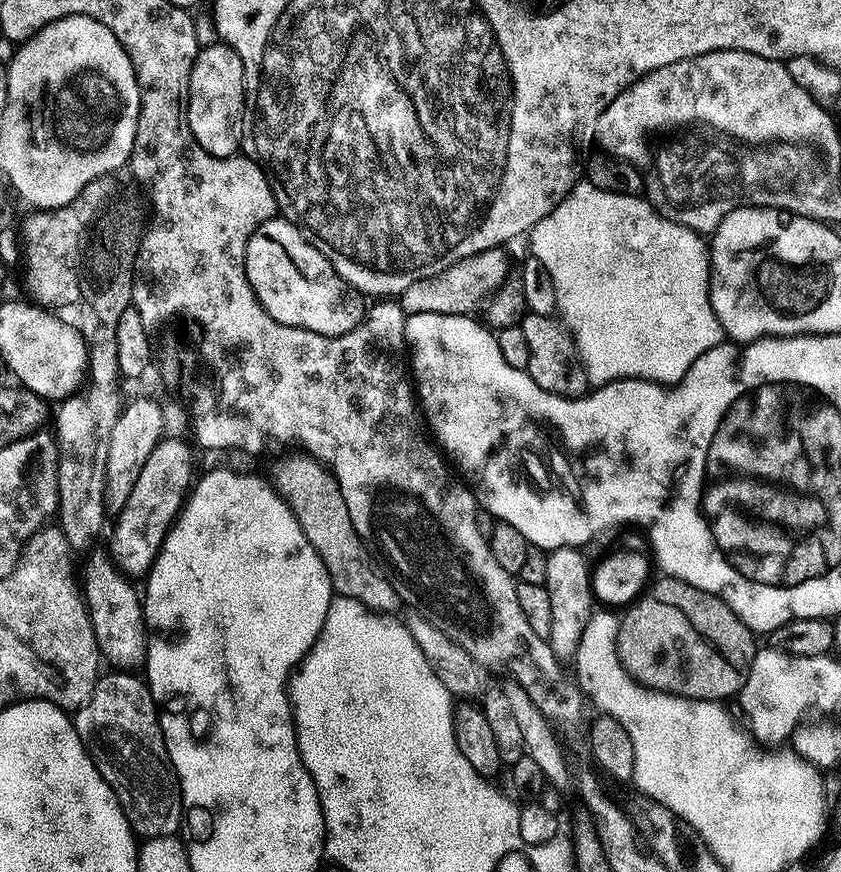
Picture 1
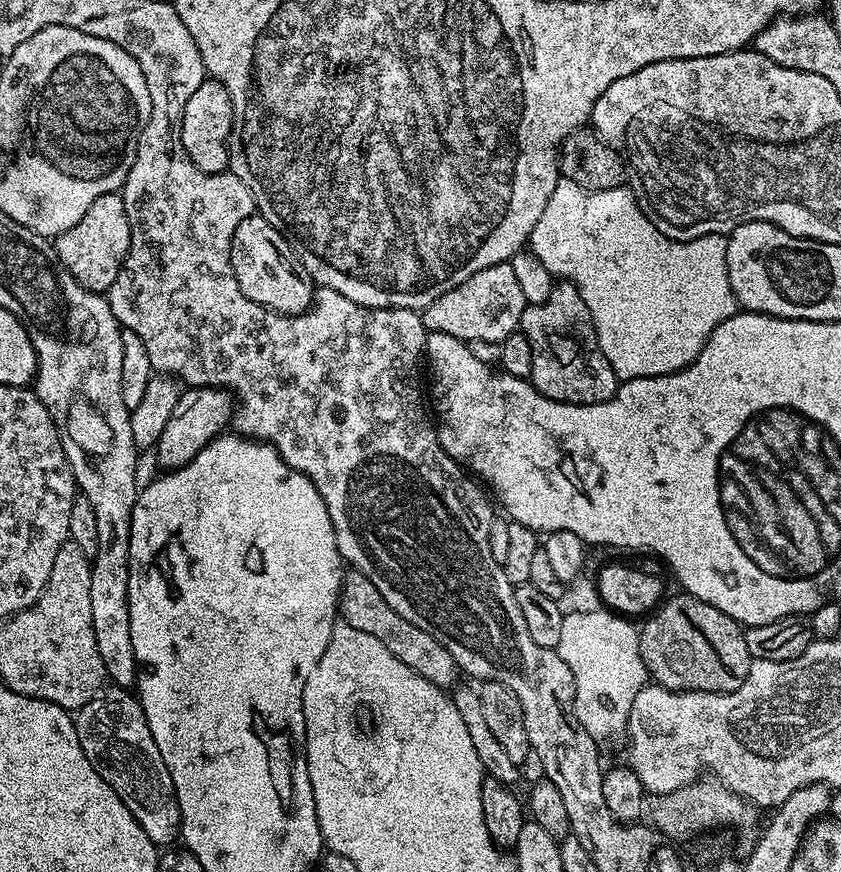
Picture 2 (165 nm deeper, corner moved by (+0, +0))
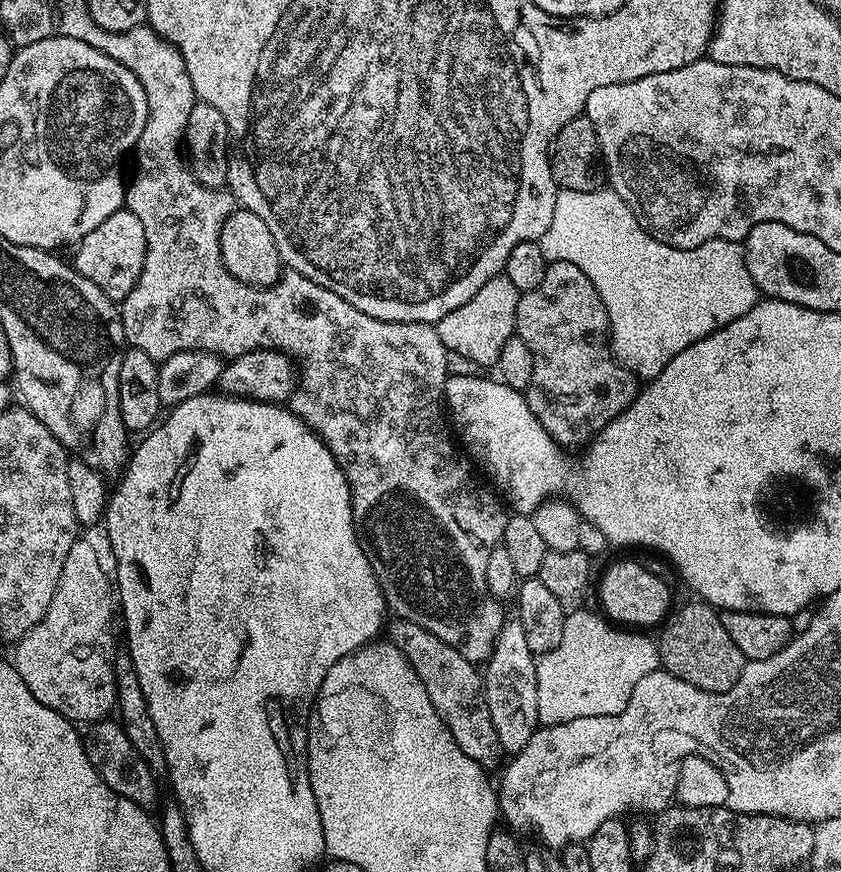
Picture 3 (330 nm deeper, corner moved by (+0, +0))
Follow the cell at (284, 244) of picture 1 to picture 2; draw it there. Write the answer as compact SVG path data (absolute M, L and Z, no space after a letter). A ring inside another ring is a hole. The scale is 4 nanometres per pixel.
M253 214L242 218L242 222L238 222L238 230L234 230L234 238L230 246L230 262L234 266L234 278L238 278L238 286L242 290L242 294L246 294L246 298L250 298L254 302L258 302L263 308L270 308L273 312L279 312L281 316L297 316L299 312L307 312L314 304L314 281L308 275L308 271L302 266L302 262L296 256L296 249L290 243L289 237L284 236L274 226L270 226L270 222L266 222L264 217L259 214Z

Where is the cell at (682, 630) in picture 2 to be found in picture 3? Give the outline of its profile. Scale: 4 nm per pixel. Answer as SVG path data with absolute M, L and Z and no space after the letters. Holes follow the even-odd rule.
M695 603L677 607L663 621L658 635L660 663L663 671L682 678L682 682L690 682L690 686L698 686L707 692L725 692L738 682L746 663L744 655L738 646L734 646L730 634L726 634L720 612L710 604Z

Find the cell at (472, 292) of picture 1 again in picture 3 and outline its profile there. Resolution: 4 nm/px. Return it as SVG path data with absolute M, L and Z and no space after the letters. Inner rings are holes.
M503 274L490 278L470 302L462 302L458 310L450 310L446 318L437 320L434 327L438 338L442 338L442 346L454 354L462 354L462 358L470 358L478 366L495 366L498 354L502 354L502 346L506 346L506 338L516 331L516 311L521 293Z

